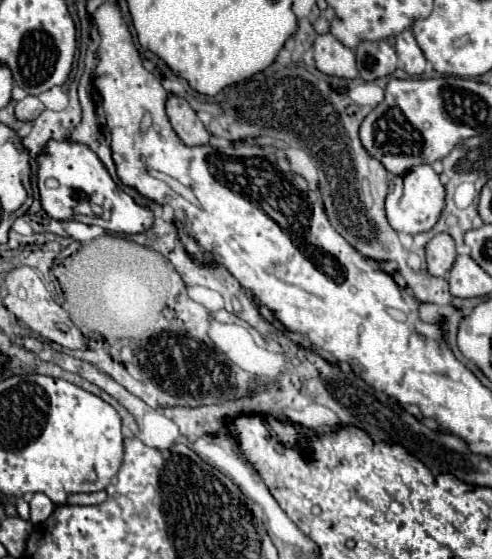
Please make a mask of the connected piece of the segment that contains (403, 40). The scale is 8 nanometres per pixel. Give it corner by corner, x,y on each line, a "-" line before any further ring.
407,29
407,31
403,31
403,33
397,35
395,51
397,51
397,57
399,57
401,63
403,63
403,69
405,69
409,75
421,75
421,73
425,71
427,59
425,59
425,55
423,55
423,51
419,49
419,45
417,45
411,29

